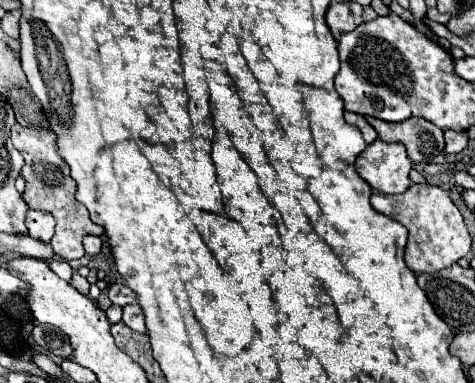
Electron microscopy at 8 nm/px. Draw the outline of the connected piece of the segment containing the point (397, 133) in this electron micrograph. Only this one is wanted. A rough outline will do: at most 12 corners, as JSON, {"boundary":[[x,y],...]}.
{"boundary":[[367,117],[381,141],[399,141],[415,163],[443,153],[443,131],[427,119]]}

